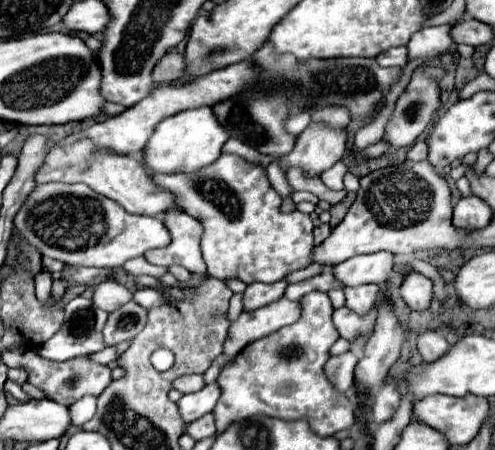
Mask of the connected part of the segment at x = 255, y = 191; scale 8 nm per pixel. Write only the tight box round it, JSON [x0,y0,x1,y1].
[151,154,315,284]

